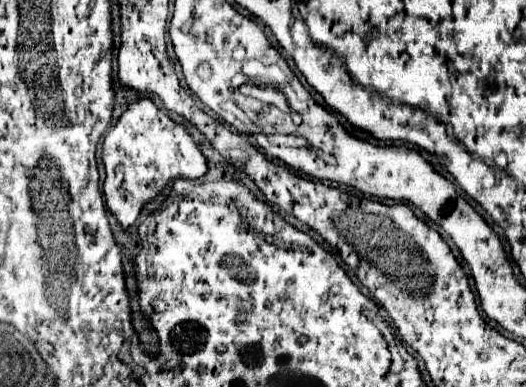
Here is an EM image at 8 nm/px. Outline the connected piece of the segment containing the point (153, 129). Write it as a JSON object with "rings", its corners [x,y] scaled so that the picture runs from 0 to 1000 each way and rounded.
{"rings":[[[285,256],[251,266],[232,292],[224,318],[202,344],[194,416],[202,437],[202,530],[236,592],[259,571],[270,530],[293,509],[300,483],[338,457],[376,463],[395,437],[388,401],[380,395],[357,339],[346,323],[335,323]]]}

